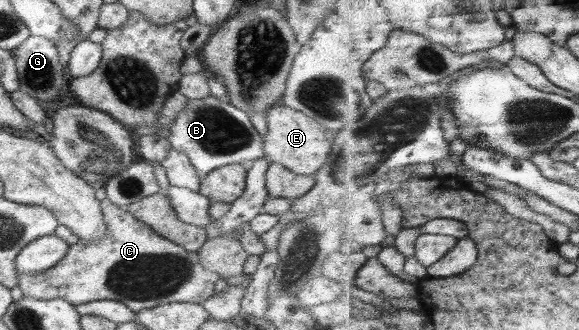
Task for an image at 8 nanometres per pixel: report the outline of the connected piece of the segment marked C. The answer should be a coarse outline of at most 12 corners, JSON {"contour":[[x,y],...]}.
{"contour":[[107,198],[108,225],[23,296],[202,304],[220,276]]}

